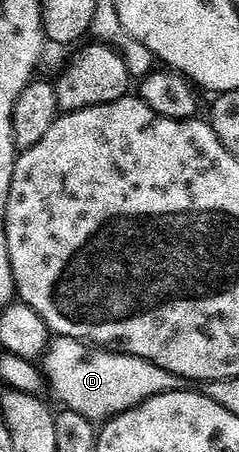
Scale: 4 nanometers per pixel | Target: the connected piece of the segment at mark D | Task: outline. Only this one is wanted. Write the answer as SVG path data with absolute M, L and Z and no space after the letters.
M61 336L55 337L51 343L44 359L44 374L49 385L50 382L54 385L65 409L78 410L80 416L91 420L112 419L155 398L157 394L184 390L188 386L186 379L169 374L154 362L131 354L119 354L113 348L99 348L80 338Z

